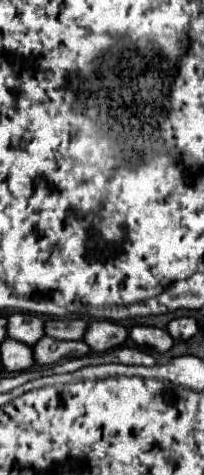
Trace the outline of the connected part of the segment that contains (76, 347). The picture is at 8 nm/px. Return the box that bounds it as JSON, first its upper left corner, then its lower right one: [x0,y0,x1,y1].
[34,335,90,365]

